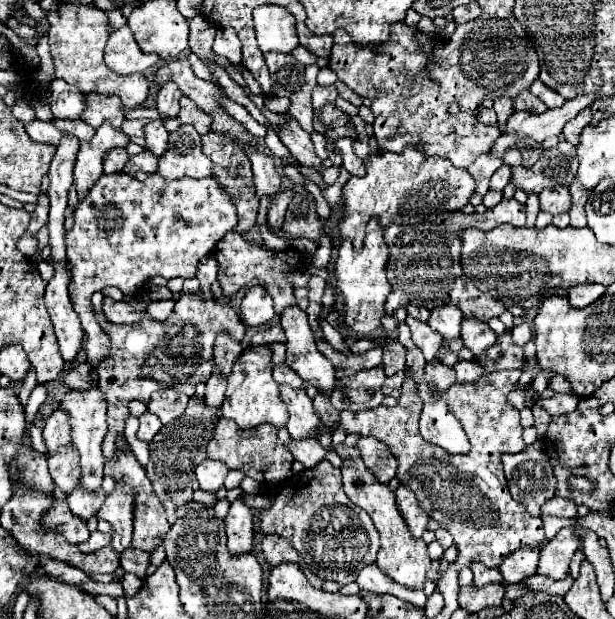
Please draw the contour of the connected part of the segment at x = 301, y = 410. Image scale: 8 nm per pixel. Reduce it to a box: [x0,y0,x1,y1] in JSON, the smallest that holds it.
[280,385,320,439]

